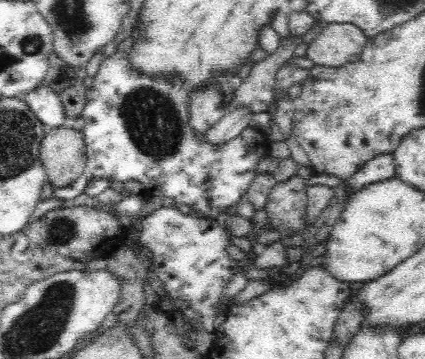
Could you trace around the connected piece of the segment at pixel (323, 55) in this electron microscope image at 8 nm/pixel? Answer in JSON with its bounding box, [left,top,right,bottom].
[306,24,367,67]

